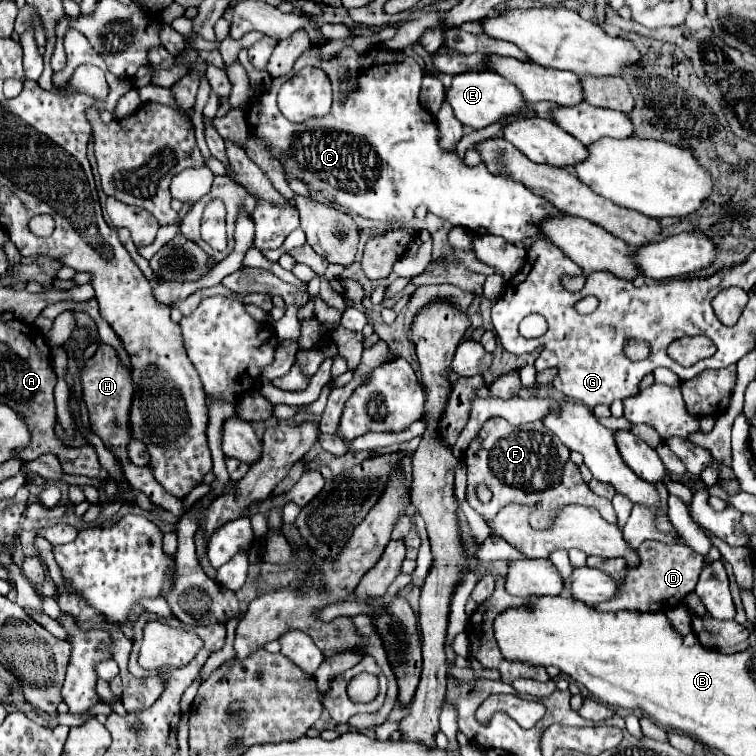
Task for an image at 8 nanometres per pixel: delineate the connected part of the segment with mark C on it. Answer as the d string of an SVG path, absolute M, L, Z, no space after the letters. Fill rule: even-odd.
M311 47L305 51L293 71L289 75L283 75L279 79L273 79L271 87L265 89L261 95L261 101L253 101L247 119L251 127L255 127L255 133L271 143L273 155L285 165L285 157L281 151L293 151L293 169L289 175L299 177L305 185L319 189L315 183L309 181L309 177L319 177L323 183L327 183L327 189L321 193L331 201L341 205L339 209L347 209L349 213L357 213L365 219L373 221L385 221L385 223L407 223L413 219L413 211L419 205L425 205L431 213L435 213L441 219L447 219L455 227L465 227L473 231L473 235L499 235L509 243L519 243L525 239L535 239L541 229L539 225L551 217L561 215L561 211L549 203L547 199L531 193L523 183L503 177L503 175L493 175L489 173L485 163L479 163L475 167L469 167L457 151L447 151L441 149L439 145L439 131L435 117L421 107L419 103L419 91L421 91L421 79L423 79L423 69L417 65L417 61L403 51L387 51L387 49L371 49L367 55L357 55L353 49L343 49L337 57L333 57L329 63L321 61L317 57L319 47ZM305 65L319 67L327 73L331 85L333 85L333 105L327 117L321 119L311 119L307 123L295 125L287 121L279 107L277 107L277 93L279 87L293 77L299 69ZM347 71L347 77L351 83L355 83L355 91L351 91L347 103L339 103L339 75Z

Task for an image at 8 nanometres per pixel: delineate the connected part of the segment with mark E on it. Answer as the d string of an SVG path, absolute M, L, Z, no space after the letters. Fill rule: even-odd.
M469 71L469 73L461 73L453 77L453 85L447 91L445 97L453 111L455 117L473 129L483 129L487 125L493 125L497 121L501 121L503 117L519 117L529 113L529 103L523 99L523 95L519 93L519 89L505 77L493 73L493 71Z

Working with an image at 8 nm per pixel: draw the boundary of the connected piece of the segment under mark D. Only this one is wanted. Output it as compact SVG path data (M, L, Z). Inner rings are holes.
M645 541L641 543L641 565L635 569L627 569L627 579L621 585L621 591L615 599L595 605L595 611L669 611L693 593L697 577L703 567L703 555L695 553L687 545L669 545L661 541Z

